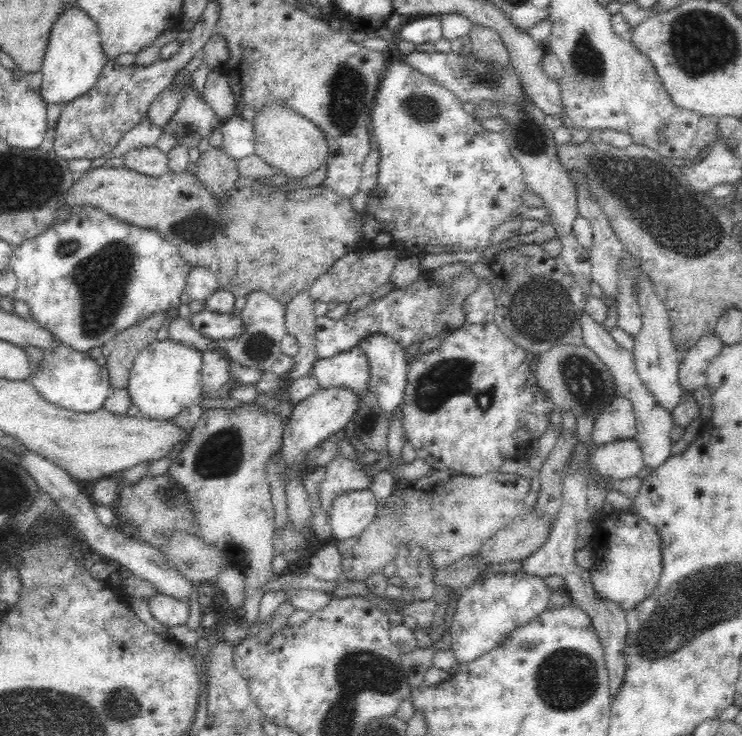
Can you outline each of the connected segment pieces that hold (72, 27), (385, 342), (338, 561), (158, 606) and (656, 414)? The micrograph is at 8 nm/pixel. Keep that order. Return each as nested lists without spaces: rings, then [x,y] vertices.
[[[65,5],[63,11],[56,18],[55,23],[50,29],[43,65],[39,70],[43,76],[39,93],[44,102],[47,104],[63,105],[88,92],[88,89],[94,86],[94,83],[100,76],[100,71],[106,61],[108,61],[108,58],[102,50],[101,38],[94,19],[78,6]]]
[[[372,334],[358,342],[360,348],[366,353],[369,362],[370,378],[369,390],[376,395],[377,407],[391,419],[400,414],[400,407],[404,402],[404,392],[407,383],[407,362],[405,350],[385,334]]]
[[[325,542],[315,552],[312,552],[312,556],[308,560],[307,572],[328,582],[344,579],[342,555],[338,551],[336,542]]]
[[[156,593],[149,600],[149,610],[159,623],[172,628],[186,625],[190,615],[190,602],[166,594]]]
[[[584,308],[581,312],[581,327],[583,344],[594,351],[602,363],[610,369],[619,394],[628,397],[632,401],[637,424],[637,436],[635,438],[643,454],[644,466],[651,468],[653,471],[671,455],[670,445],[672,441],[670,440],[670,429],[673,421],[671,414],[656,402],[650,391],[643,385],[635,369],[633,353],[628,349],[620,347],[610,335],[609,330],[604,325],[596,322],[590,314],[586,313]]]

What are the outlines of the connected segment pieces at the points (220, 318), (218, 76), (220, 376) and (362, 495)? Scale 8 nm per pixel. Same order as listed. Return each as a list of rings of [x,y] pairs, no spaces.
[[[202,309],[197,314],[191,313],[191,327],[200,334],[218,339],[231,339],[241,333],[241,320],[238,313],[222,314]]]
[[[221,69],[208,73],[202,97],[217,116],[223,120],[239,112],[232,85]]]
[[[207,350],[202,354],[201,395],[217,391],[229,378],[228,359],[220,351]]]
[[[372,489],[350,490],[338,494],[332,500],[332,508],[327,513],[332,535],[337,540],[358,536],[374,520],[376,510]]]

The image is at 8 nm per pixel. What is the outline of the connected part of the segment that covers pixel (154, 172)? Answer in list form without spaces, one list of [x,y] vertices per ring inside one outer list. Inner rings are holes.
[[[140,146],[136,150],[126,152],[124,156],[123,167],[129,170],[134,170],[145,176],[164,176],[172,171],[168,169],[168,158],[166,154],[160,152],[156,146]]]

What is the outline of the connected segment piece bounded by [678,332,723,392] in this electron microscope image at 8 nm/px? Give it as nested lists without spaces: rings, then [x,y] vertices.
[[[716,333],[705,334],[679,360],[678,383],[682,392],[696,390],[707,384],[707,370],[712,359],[723,347]]]

